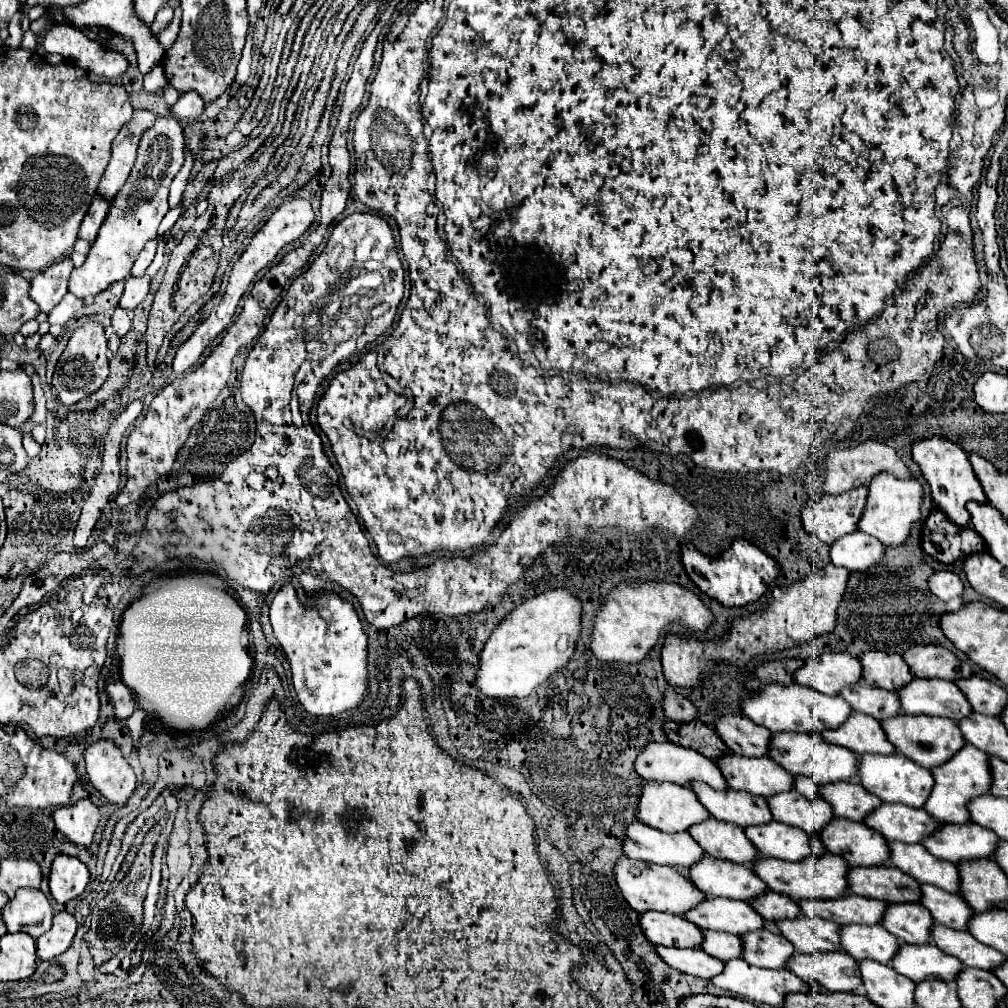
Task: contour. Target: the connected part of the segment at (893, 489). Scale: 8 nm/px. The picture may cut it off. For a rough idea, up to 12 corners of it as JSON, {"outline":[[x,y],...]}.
{"outline":[[880,472],[858,530],[900,546],[920,520],[922,486]]}

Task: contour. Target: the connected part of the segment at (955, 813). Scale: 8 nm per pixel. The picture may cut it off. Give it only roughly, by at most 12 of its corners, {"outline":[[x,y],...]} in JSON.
{"outline":[[964,744],[932,768],[922,808],[940,822],[970,822],[964,804],[990,792],[988,754]]}

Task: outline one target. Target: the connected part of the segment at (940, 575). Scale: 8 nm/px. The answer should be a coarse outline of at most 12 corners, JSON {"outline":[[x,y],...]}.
{"outline":[[936,570],[928,588],[940,600],[962,596],[962,580]]}

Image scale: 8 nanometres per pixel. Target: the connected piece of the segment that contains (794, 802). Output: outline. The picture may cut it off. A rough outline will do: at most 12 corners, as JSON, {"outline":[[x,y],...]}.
{"outline":[[796,790],[770,796],[776,822],[820,832],[834,818],[822,798]]}

